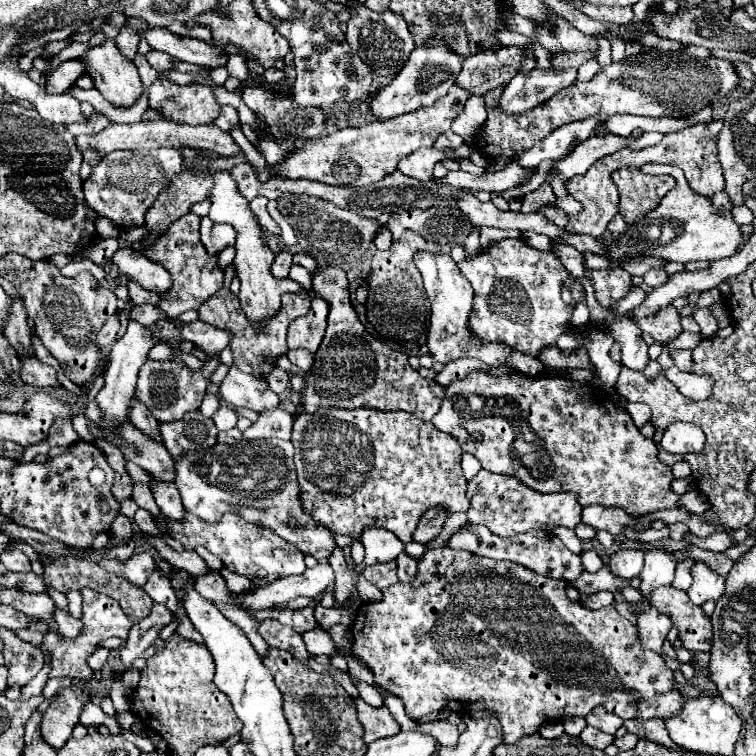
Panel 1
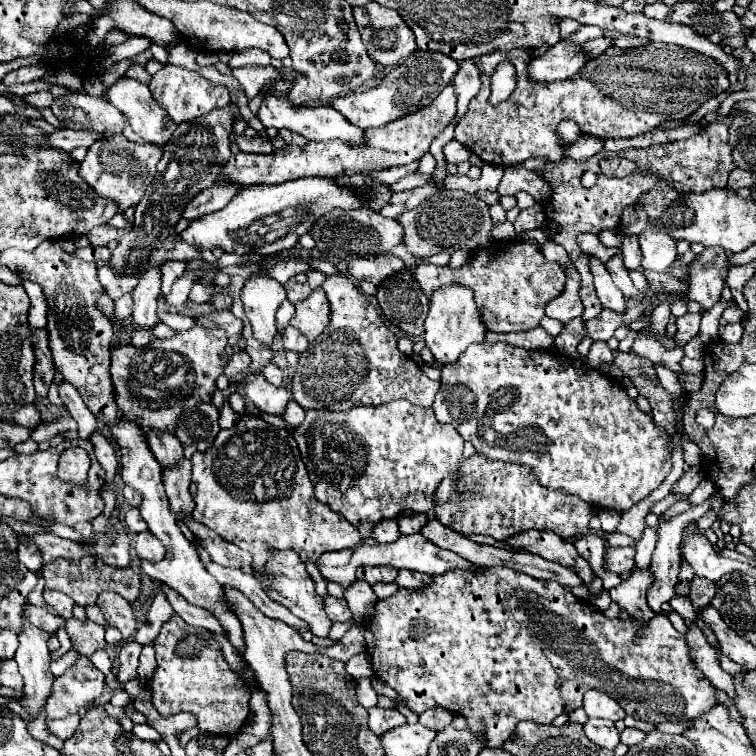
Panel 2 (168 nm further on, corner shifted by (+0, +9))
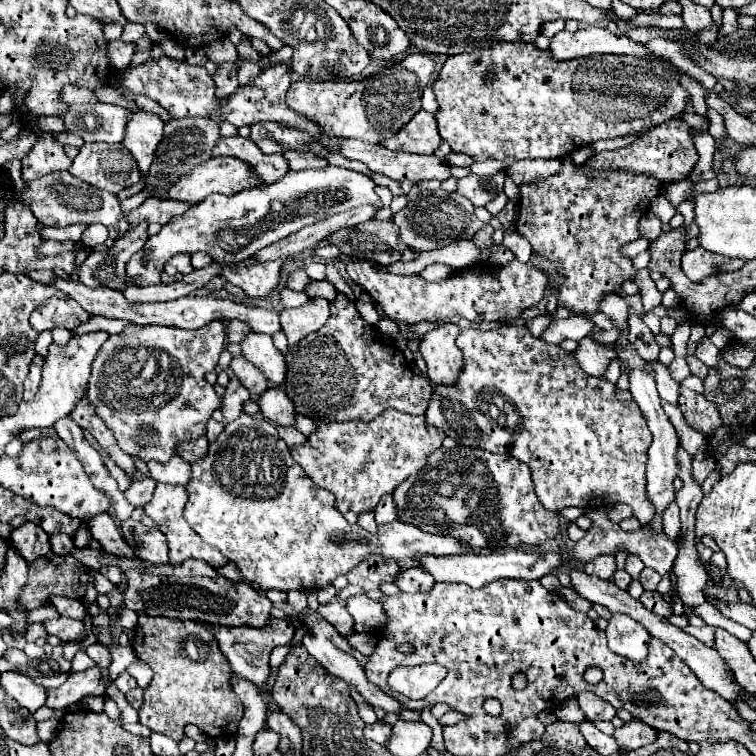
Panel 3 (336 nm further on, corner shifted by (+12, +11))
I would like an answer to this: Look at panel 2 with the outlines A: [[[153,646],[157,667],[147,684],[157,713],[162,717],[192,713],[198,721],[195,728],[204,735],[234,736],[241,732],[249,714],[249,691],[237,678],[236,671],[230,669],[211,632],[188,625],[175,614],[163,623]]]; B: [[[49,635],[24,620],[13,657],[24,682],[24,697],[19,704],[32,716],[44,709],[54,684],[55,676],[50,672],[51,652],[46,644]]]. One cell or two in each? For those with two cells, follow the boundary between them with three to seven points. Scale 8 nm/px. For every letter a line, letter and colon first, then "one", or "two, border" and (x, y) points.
A: one
B: one

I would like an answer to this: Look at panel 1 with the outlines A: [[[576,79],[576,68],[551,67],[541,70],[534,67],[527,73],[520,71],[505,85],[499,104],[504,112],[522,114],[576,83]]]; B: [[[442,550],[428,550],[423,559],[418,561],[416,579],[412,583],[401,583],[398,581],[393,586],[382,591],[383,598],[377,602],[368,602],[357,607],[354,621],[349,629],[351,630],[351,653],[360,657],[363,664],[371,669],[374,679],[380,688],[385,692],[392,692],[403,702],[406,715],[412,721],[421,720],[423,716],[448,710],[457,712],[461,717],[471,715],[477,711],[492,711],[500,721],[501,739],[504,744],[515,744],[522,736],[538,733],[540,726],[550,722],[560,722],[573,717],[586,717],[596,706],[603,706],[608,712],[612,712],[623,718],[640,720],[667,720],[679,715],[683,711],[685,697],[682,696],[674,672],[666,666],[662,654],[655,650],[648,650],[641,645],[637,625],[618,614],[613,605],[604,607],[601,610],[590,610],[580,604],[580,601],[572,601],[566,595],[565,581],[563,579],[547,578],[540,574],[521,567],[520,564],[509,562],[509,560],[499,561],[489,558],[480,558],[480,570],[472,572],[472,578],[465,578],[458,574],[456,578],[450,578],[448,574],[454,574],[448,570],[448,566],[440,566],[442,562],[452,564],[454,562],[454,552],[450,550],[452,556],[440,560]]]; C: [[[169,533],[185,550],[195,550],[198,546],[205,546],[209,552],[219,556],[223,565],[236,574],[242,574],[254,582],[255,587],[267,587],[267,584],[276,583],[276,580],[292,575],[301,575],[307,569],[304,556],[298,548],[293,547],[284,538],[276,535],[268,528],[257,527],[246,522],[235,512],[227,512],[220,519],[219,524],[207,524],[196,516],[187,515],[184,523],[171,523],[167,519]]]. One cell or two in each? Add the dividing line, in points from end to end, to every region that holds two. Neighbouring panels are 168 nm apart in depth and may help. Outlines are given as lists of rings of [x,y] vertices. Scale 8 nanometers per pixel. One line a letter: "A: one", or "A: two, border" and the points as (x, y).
A: one
B: one
C: one

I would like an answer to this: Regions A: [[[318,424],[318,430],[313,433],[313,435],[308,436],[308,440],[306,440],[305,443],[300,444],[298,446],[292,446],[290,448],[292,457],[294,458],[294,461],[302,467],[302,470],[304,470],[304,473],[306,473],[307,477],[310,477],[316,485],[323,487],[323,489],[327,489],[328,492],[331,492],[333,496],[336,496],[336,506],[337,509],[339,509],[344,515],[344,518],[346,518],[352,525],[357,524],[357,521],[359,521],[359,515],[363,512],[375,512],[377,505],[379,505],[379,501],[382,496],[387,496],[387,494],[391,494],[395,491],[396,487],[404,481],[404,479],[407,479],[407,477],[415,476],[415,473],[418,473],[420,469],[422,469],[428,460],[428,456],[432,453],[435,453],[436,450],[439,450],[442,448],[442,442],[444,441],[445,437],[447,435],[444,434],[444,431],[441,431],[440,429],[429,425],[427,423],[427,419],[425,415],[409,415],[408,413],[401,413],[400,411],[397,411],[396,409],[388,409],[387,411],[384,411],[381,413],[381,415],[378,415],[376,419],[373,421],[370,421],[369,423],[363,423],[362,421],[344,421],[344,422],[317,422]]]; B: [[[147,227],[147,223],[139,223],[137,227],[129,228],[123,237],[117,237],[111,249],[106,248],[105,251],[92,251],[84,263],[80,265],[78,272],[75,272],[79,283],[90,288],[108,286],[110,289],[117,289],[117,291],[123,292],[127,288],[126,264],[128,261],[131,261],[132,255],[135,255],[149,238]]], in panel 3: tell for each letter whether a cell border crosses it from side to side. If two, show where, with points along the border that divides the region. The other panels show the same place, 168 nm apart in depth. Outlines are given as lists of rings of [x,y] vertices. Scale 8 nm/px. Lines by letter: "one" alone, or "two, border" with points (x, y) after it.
A: one
B: one

